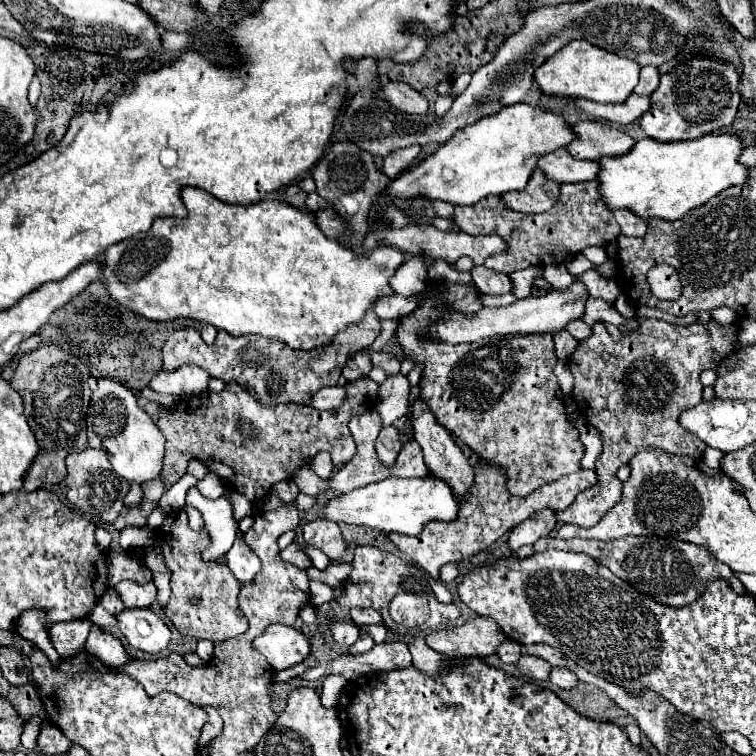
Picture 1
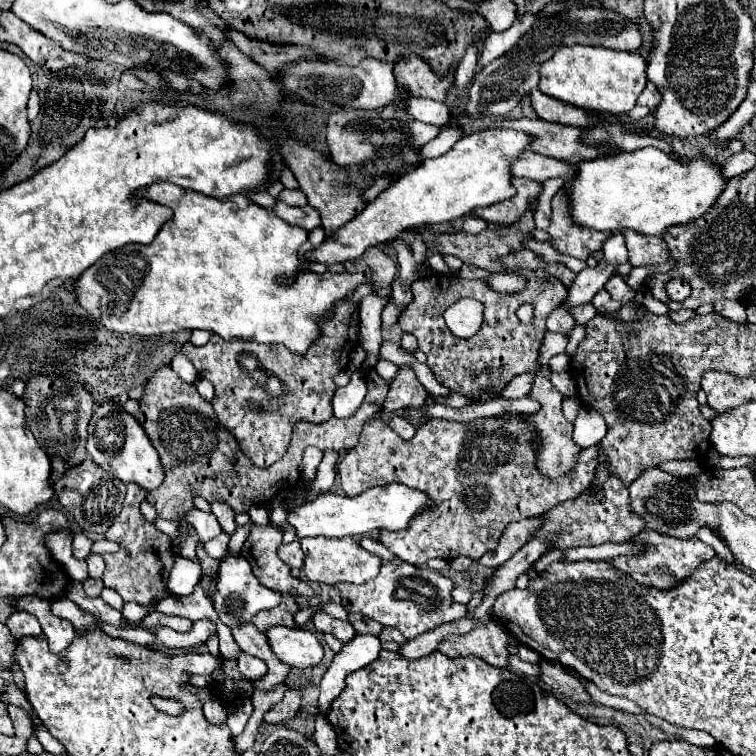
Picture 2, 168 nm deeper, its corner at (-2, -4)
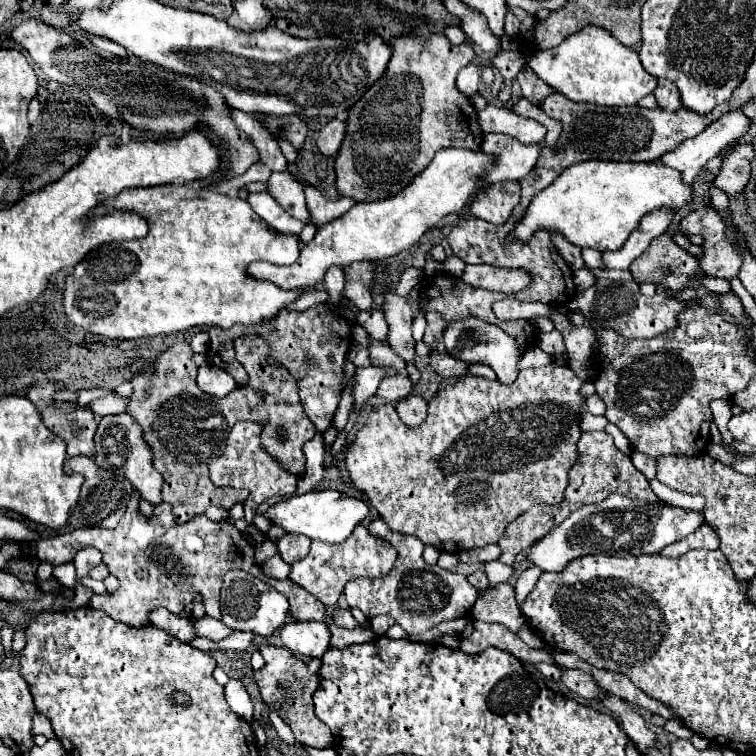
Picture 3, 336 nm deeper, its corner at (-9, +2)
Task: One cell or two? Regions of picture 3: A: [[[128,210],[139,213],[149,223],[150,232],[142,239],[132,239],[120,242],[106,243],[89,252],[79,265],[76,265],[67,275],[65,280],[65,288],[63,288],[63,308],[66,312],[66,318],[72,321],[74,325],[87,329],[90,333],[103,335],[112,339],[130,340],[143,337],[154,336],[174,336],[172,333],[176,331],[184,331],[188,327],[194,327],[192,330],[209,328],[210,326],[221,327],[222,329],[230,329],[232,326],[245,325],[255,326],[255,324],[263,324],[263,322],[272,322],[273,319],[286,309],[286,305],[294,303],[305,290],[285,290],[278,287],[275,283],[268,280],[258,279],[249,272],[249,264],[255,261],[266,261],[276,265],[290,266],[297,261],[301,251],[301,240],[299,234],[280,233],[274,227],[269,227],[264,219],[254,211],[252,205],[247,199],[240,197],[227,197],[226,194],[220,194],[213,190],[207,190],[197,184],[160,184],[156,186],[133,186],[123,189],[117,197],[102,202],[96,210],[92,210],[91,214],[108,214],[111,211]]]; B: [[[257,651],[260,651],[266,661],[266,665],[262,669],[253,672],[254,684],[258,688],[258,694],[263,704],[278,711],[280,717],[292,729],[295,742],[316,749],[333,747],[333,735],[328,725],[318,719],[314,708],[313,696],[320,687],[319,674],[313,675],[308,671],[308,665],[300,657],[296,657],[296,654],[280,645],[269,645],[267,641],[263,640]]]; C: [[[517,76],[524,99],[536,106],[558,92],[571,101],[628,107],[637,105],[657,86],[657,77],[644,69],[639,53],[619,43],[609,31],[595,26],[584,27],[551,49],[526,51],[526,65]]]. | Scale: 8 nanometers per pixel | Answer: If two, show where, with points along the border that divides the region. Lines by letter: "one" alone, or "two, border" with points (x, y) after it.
A: one
B: one
C: two, border (526, 64), (541, 78), (557, 91)

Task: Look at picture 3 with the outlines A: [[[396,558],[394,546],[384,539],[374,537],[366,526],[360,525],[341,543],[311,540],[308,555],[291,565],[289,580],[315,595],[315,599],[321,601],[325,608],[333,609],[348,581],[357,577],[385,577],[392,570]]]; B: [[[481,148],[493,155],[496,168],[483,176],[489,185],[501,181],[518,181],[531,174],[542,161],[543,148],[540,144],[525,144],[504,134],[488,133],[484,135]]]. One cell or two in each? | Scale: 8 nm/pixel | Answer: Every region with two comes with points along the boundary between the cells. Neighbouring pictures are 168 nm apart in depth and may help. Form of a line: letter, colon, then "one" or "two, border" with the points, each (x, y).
A: one
B: one

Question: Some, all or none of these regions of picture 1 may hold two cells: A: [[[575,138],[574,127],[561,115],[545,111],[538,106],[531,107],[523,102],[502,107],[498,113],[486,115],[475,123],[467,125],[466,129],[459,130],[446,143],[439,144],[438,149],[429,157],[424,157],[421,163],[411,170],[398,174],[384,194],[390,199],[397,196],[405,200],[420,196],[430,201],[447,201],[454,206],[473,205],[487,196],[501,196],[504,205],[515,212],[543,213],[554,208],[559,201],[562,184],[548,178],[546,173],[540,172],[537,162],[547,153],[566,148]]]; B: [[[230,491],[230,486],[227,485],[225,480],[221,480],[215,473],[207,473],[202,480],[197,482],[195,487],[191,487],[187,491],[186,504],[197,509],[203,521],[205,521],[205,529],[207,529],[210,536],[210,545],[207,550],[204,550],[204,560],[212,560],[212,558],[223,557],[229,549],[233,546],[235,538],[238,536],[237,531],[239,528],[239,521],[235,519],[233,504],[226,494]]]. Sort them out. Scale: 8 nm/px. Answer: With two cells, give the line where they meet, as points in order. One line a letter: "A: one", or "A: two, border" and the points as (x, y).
A: two, border (537, 170), (530, 175), (523, 188), (502, 192), (499, 195)
B: two, border (194, 487), (209, 498), (225, 494)

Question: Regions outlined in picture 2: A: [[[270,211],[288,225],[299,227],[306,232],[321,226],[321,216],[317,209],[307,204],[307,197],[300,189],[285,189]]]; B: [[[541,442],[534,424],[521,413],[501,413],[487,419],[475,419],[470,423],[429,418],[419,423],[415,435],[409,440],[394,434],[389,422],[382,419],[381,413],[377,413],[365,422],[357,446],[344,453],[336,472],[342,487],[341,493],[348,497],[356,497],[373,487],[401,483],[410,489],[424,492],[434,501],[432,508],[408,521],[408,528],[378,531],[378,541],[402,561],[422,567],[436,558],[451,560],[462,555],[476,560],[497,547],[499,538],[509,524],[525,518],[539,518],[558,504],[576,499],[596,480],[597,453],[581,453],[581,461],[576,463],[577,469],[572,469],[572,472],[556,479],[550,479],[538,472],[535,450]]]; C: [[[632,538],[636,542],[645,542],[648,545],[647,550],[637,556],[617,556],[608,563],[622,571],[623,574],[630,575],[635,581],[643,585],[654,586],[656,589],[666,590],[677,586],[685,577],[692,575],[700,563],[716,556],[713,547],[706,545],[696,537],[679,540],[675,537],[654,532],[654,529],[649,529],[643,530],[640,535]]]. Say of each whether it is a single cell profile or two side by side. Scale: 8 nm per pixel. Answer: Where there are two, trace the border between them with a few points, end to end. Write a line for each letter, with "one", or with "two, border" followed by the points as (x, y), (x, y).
A: two, border (278, 200), (293, 206), (307, 204)
B: one
C: one

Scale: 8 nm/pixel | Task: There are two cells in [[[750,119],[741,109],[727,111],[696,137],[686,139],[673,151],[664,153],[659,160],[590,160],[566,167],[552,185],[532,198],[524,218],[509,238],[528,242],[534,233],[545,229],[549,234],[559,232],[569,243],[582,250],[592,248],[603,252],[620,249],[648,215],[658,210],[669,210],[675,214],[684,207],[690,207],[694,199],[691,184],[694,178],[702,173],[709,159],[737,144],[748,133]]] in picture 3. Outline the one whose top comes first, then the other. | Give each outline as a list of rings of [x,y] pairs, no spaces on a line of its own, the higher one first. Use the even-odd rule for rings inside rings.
[[[741,109],[727,111],[720,118],[709,123],[696,137],[686,139],[686,141],[683,141],[673,151],[664,153],[659,160],[664,165],[680,171],[680,174],[683,175],[684,183],[691,184],[694,178],[698,177],[702,173],[702,170],[705,169],[704,165],[708,163],[709,159],[721,154],[722,150],[726,150],[727,147],[737,144],[738,140],[748,133],[751,125],[750,119]]]
[[[590,160],[566,167],[552,185],[536,194],[528,205],[524,218],[509,235],[510,239],[520,242],[528,240],[538,230],[545,229],[549,234],[559,232],[569,243],[584,248],[597,249],[600,252],[617,250],[624,246],[628,236],[638,230],[638,226],[648,215],[658,210],[678,213],[684,207],[690,207],[694,199],[692,184],[684,183],[680,171],[654,161],[603,161]]]

